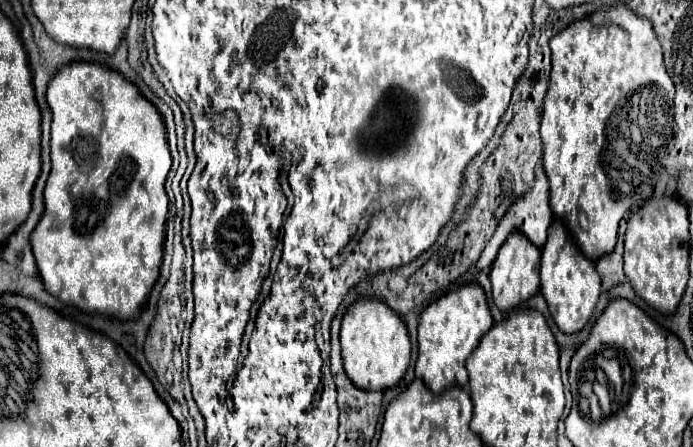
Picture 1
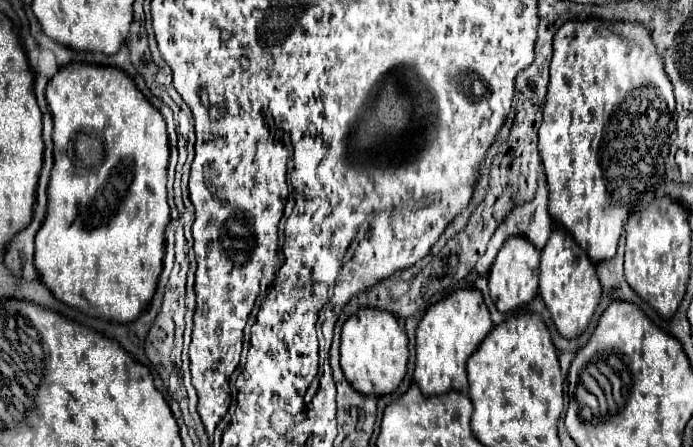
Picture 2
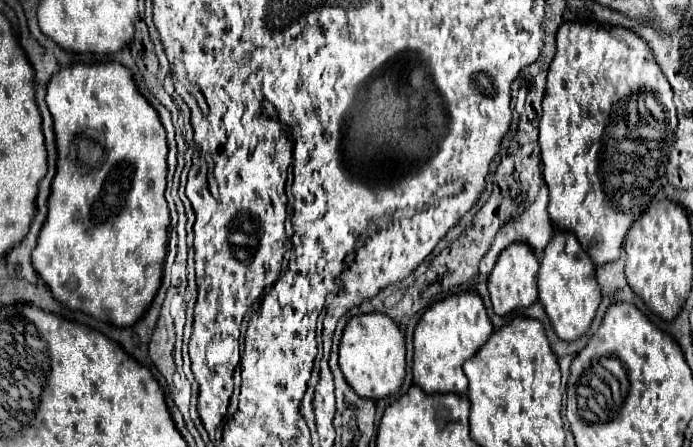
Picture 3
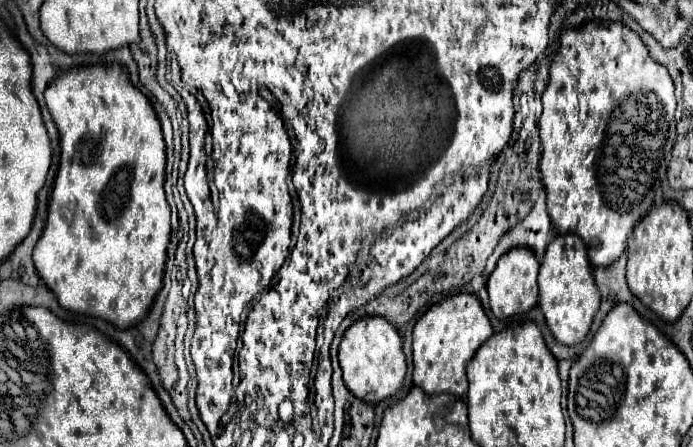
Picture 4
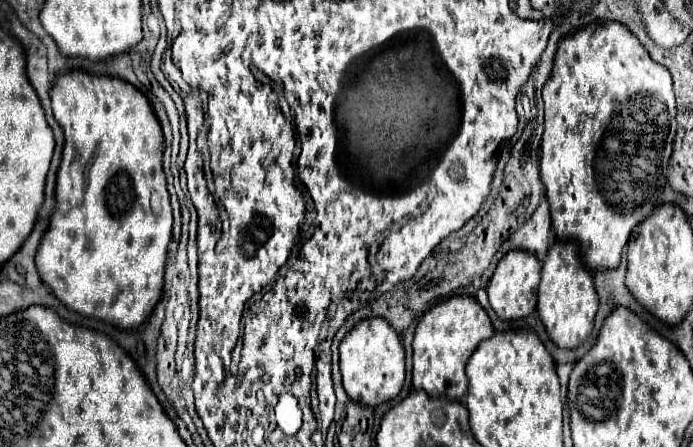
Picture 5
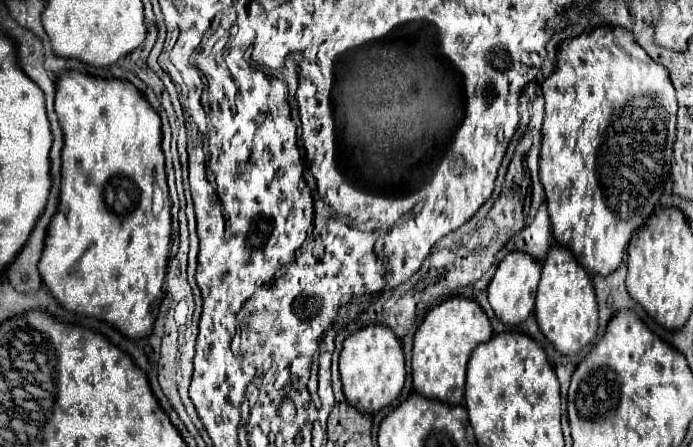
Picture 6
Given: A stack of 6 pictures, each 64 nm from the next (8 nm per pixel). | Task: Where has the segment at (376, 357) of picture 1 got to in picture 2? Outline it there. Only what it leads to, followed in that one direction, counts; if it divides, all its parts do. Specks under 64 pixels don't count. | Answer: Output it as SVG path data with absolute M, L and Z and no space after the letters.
M364 308L342 326L340 366L346 380L366 396L384 396L398 390L408 364L408 336L396 316L386 310Z

